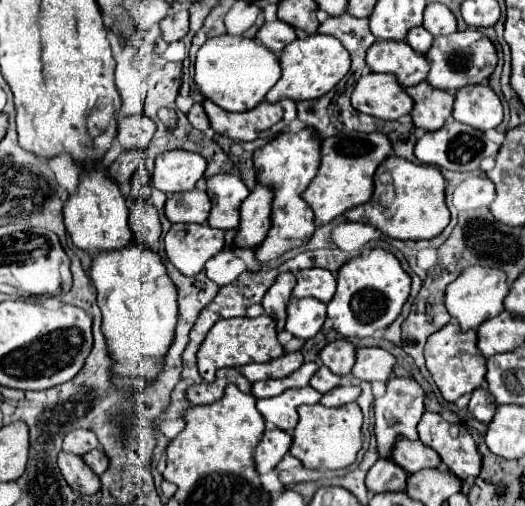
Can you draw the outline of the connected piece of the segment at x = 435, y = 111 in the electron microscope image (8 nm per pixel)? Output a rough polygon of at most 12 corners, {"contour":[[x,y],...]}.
{"contour":[[427,81],[405,89],[413,125],[437,131],[451,117],[453,95]]}

